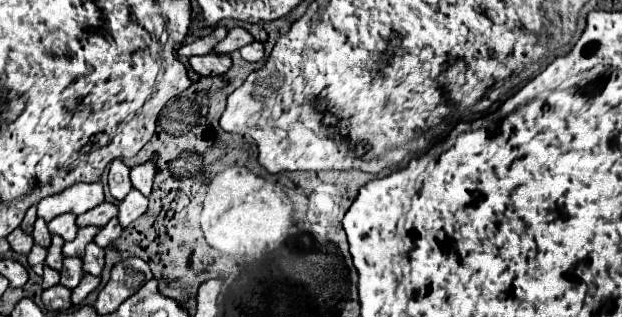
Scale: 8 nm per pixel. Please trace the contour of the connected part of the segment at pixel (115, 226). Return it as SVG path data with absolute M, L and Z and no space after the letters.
M113 217L113 219L111 219L111 221L97 233L95 243L97 243L99 247L107 247L111 241L115 241L115 239L121 235L121 231L123 231L123 227L119 225L117 217Z

